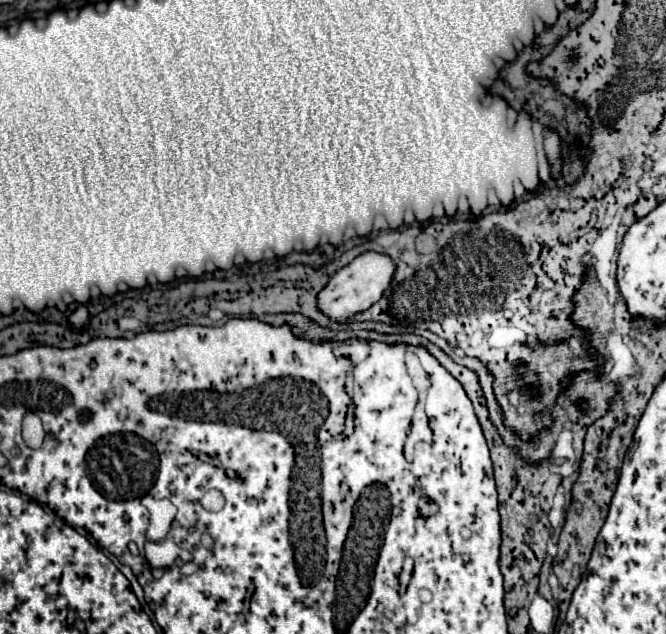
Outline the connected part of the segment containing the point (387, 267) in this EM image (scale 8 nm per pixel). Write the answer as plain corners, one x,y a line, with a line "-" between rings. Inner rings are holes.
365,252
331,276
329,284
317,294
317,308
327,318
337,320
337,322
351,318
359,312
365,312
383,296
385,288
389,286
391,278
393,278
393,272
395,272
395,264
391,262
389,256
383,256
377,252

